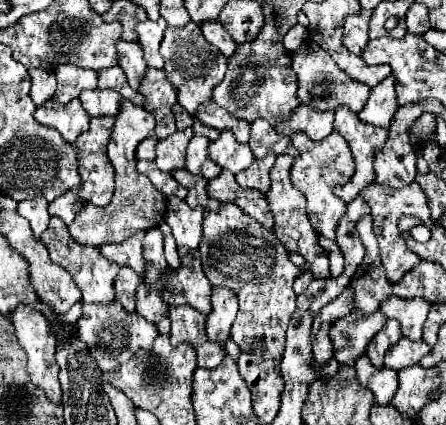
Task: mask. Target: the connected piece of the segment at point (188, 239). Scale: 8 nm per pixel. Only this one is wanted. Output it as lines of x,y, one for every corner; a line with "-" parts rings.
177,196
167,198
167,214
165,222
171,226
171,232
177,242
179,256
189,254
201,242
201,222
203,222
203,208
191,208
185,200

